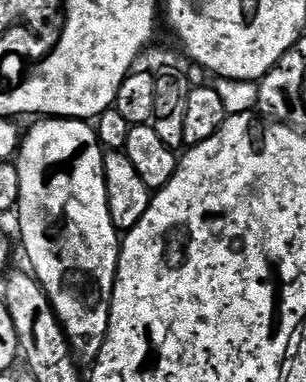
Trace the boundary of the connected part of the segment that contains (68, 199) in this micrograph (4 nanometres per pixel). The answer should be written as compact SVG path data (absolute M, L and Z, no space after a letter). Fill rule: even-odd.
M44 117L42 120L32 122L35 123L32 124L31 131L28 134L26 131L22 137L17 155L19 179L21 180L17 215L19 214L19 234L23 237L23 250L27 253L28 260L31 261L32 267L30 266L30 269L33 271L33 277L41 283L44 292L49 296L55 309L55 315L59 317L63 331L67 334L68 340L71 341L71 349L76 359L83 364L94 364L101 352L101 344L105 344L105 336L109 328L109 308L111 307L111 297L119 267L119 248L121 245L121 232L113 224L113 216L109 216L109 196L105 184L105 160L103 159L105 151L103 145L99 143L99 137L95 135L94 125L90 121L78 118Z

